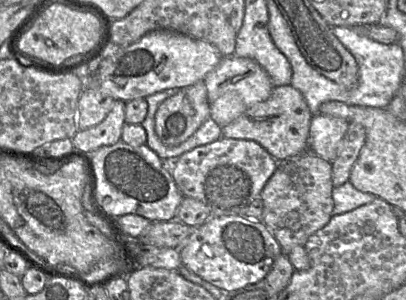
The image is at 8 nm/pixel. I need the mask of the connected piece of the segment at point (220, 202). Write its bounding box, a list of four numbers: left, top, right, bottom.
[169,137,278,217]

